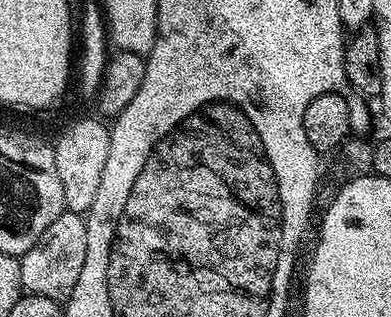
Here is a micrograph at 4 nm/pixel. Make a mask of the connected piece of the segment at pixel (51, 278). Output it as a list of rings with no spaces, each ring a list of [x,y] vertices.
[[[66,209],[41,233],[41,237],[19,259],[22,290],[29,295],[49,297],[56,301],[65,301],[73,293],[73,285],[77,285],[77,277],[81,277],[81,265],[85,265],[85,249],[89,245],[86,218],[78,211]]]

